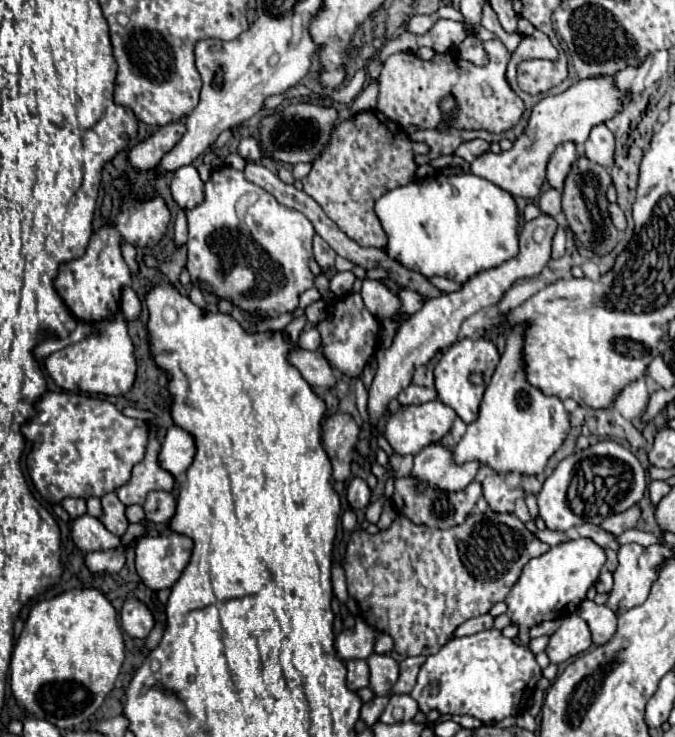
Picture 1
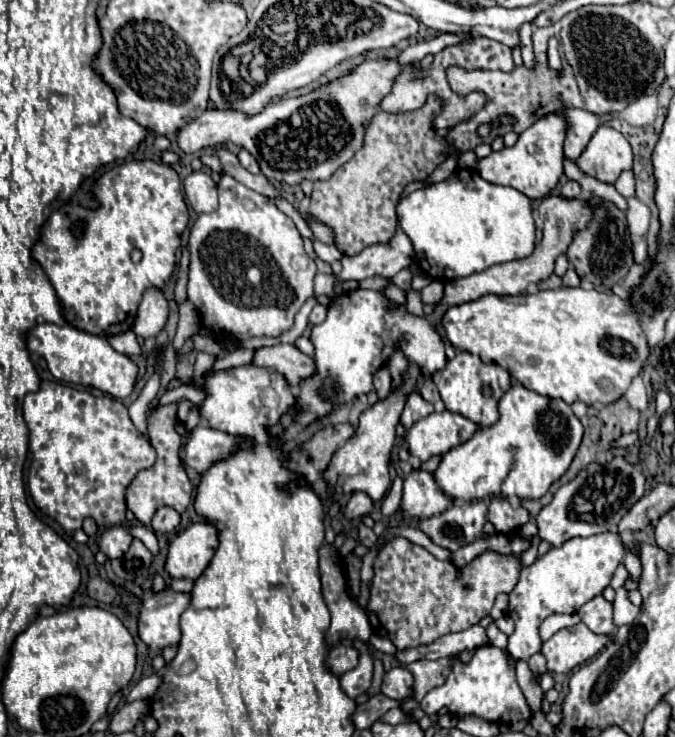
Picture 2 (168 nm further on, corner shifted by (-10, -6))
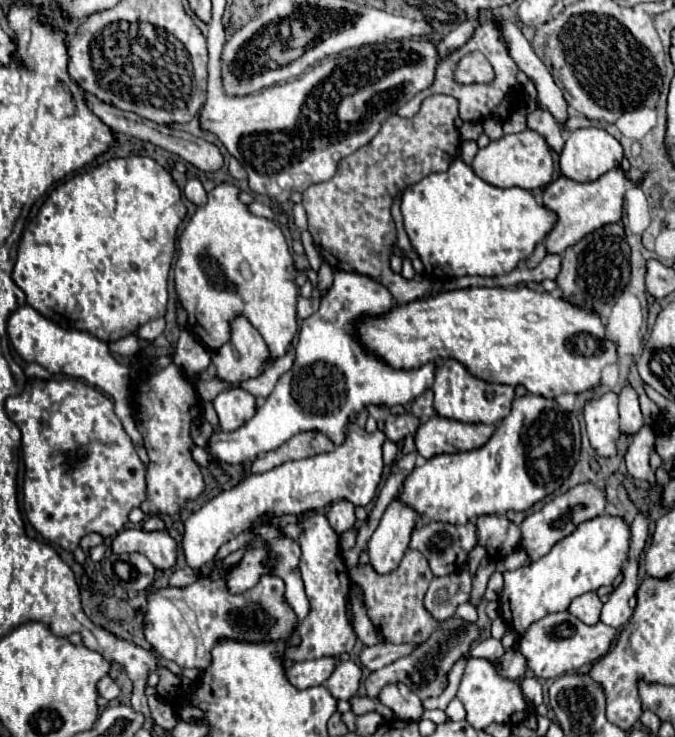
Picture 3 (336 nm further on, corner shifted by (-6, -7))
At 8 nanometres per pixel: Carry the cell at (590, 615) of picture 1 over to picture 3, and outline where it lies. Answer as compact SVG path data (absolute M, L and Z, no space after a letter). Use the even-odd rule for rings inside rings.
M584 593L572 601L568 611L576 615L580 621L584 621L586 625L596 625L600 621L600 609L602 609L602 601L598 599L598 595Z

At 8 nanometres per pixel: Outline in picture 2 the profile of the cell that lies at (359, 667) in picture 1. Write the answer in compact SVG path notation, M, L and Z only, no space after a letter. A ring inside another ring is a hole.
M354 642L354 648L358 650L358 666L340 676L340 688L350 698L356 698L370 688L372 672L374 672L374 662L372 662L372 656L368 654L366 644L364 642Z

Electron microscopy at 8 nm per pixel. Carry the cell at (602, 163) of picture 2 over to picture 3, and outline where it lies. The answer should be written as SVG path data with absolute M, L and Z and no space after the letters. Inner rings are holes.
M588 127L588 129L576 129L576 131L568 133L564 151L560 155L560 169L562 169L562 175L572 181L590 183L590 181L596 181L598 177L602 177L604 173L618 169L622 159L624 159L622 145L610 133L606 133L604 129L598 129L598 127Z

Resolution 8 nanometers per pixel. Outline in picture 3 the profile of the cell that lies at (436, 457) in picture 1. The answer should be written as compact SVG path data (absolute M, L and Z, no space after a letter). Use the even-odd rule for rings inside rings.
M400 497L386 507L378 529L368 541L370 563L378 573L390 573L400 565L418 521L420 513L410 505L404 505Z

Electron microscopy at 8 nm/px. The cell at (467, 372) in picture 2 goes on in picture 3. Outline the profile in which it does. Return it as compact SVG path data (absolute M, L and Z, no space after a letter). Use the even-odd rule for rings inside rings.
M446 359L442 363L442 367L438 367L432 391L434 391L434 407L436 407L438 415L456 419L462 423L494 425L510 413L510 405L514 399L514 387L496 385L496 383L492 385L488 381L482 381L482 379L474 377L472 373L468 373L468 369L464 369L464 365L458 363L456 359Z

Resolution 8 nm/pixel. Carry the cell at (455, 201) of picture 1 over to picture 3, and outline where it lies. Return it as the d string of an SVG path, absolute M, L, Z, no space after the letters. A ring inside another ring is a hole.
M456 159L448 171L432 173L418 181L416 185L408 187L402 197L402 217L404 229L410 237L412 249L418 253L420 261L424 263L424 273L432 279L456 279L464 275L506 275L520 261L524 261L540 243L546 233L552 229L556 215L546 207L538 205L530 191L520 187L500 189L486 181L482 181L470 165Z

